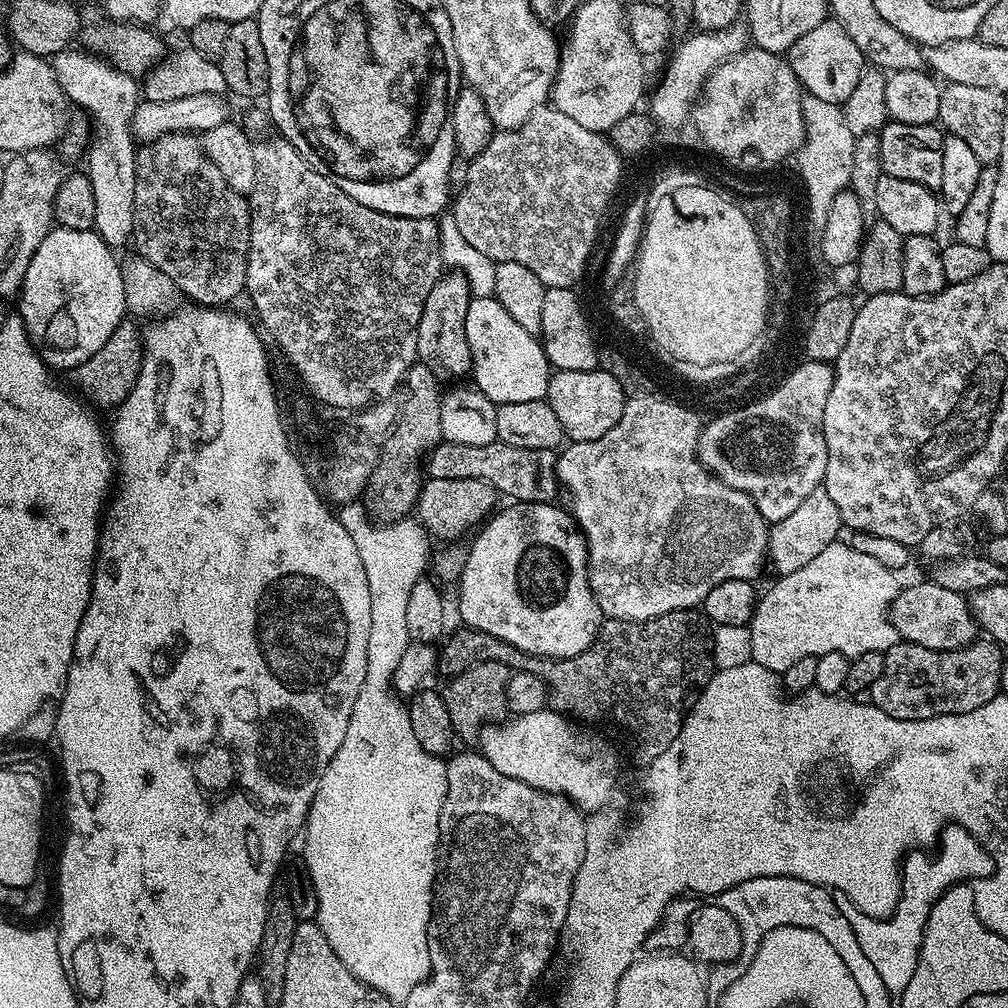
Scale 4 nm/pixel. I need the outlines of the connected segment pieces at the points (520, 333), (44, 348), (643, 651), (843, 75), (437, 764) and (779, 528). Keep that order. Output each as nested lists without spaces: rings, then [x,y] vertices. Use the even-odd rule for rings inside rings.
[[[473,296],[466,310],[466,342],[470,342],[472,355],[471,379],[476,379],[473,380],[475,387],[479,388],[482,394],[486,394],[486,398],[490,398],[499,406],[510,402],[534,402],[547,397],[550,365],[544,347],[533,333],[522,330],[522,326],[518,326],[518,322],[510,318],[509,312],[495,296]]]
[[[63,226],[53,227],[34,250],[30,264],[26,266],[26,278],[18,293],[18,311],[24,320],[28,336],[32,339],[32,345],[49,369],[71,370],[78,367],[86,362],[86,358],[98,354],[98,350],[106,346],[110,334],[114,334],[114,330],[125,323],[122,274],[120,260],[116,255],[103,236],[99,236],[95,230],[70,230]]]
[[[650,618],[649,620],[609,620],[605,619],[600,625],[598,634],[594,638],[594,642],[586,650],[582,650],[582,654],[577,656],[567,656],[564,660],[558,660],[555,657],[545,657],[530,655],[526,651],[518,650],[517,647],[510,646],[509,643],[502,642],[500,638],[494,635],[486,634],[485,631],[474,630],[467,626],[460,626],[460,629],[451,632],[443,639],[439,650],[437,651],[437,673],[444,675],[444,678],[451,678],[458,673],[466,671],[471,665],[481,664],[486,661],[502,662],[509,668],[509,671],[524,672],[534,674],[538,678],[542,678],[544,684],[548,687],[548,703],[547,707],[551,711],[559,712],[560,715],[571,718],[573,721],[579,722],[584,726],[596,726],[592,724],[612,724],[612,728],[632,747],[632,760],[641,766],[647,766],[655,762],[658,754],[662,754],[666,750],[666,746],[670,746],[670,742],[674,742],[674,738],[678,734],[678,730],[682,726],[686,715],[685,706],[691,706],[696,701],[698,695],[698,683],[696,684],[696,676],[700,676],[699,683],[701,685],[708,684],[712,681],[714,675],[714,665],[712,663],[712,634],[710,624],[707,619],[700,618],[696,624],[696,632],[659,632],[662,626],[661,618]]]
[[[826,18],[807,34],[802,34],[802,38],[798,38],[798,42],[788,49],[786,59],[807,95],[839,106],[843,105],[846,98],[850,98],[854,86],[858,86],[858,78],[862,78],[866,70],[862,50],[854,46],[850,34],[842,30],[840,23],[831,18]]]
[[[360,502],[339,505],[338,515],[342,526],[346,526],[346,530],[354,538],[354,546],[358,546],[362,566],[366,570],[366,583],[370,586],[370,642],[366,658],[366,678],[362,682],[362,690],[358,690],[354,698],[354,710],[350,710],[346,738],[342,738],[342,746],[338,746],[334,758],[330,758],[330,766],[326,766],[326,774],[322,774],[322,782],[318,782],[318,790],[314,794],[312,805],[308,807],[308,819],[302,829],[302,837],[304,836],[302,859],[310,870],[310,878],[314,882],[316,891],[315,923],[320,925],[322,934],[326,934],[326,942],[330,942],[334,954],[342,958],[342,966],[346,966],[346,970],[350,970],[354,978],[358,978],[369,988],[378,990],[383,996],[389,996],[394,1001],[402,1002],[410,994],[410,990],[414,990],[414,986],[421,984],[428,976],[430,958],[426,946],[426,934],[432,917],[432,886],[436,882],[436,854],[440,847],[438,822],[442,814],[442,802],[446,798],[447,766],[439,755],[427,753],[418,739],[414,738],[405,701],[393,691],[392,671],[398,666],[398,662],[402,662],[402,654],[406,654],[406,646],[410,642],[406,630],[406,598],[410,590],[414,588],[414,582],[425,575],[434,551],[434,544],[424,525],[416,518],[393,520],[391,524],[376,523],[370,519],[363,503]]]
[[[823,486],[810,490],[806,497],[793,512],[786,514],[786,518],[775,521],[771,525],[768,534],[768,554],[767,563],[776,567],[777,577],[786,574],[794,574],[794,570],[802,570],[806,562],[811,562],[826,546],[837,543],[836,536],[842,532],[838,506],[830,499],[830,494],[826,494]]]

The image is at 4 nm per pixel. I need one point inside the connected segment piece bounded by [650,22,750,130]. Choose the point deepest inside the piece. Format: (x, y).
(688, 71)

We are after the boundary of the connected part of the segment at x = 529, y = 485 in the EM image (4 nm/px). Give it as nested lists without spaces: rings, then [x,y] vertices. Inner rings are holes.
[[[444,440],[428,453],[426,472],[431,478],[474,478],[486,482],[501,497],[509,496],[509,501],[542,504],[557,499],[556,457],[557,453],[551,448],[526,450],[526,446],[499,442],[486,446],[462,446],[462,442]]]

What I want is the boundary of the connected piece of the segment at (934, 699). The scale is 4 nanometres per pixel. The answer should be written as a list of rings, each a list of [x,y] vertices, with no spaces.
[[[988,638],[945,652],[901,642],[890,646],[883,654],[882,674],[871,688],[872,704],[886,710],[890,718],[899,720],[966,714],[978,710],[978,706],[986,706],[986,702],[1000,692],[1000,675],[1006,663],[1000,645]]]

